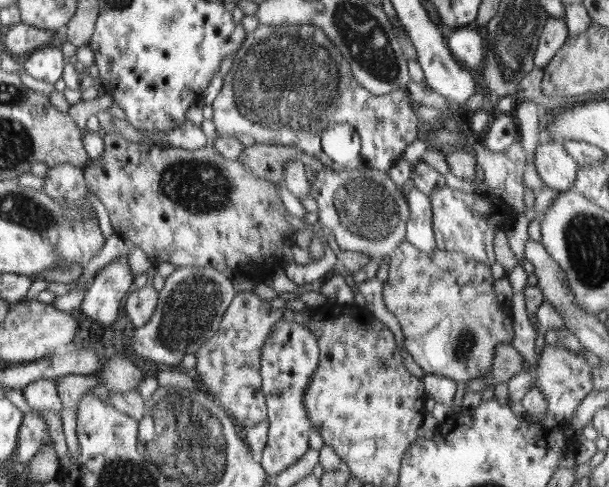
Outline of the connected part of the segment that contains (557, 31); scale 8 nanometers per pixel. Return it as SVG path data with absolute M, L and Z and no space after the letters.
M548 17L534 56L534 66L544 69L568 39L566 19Z

